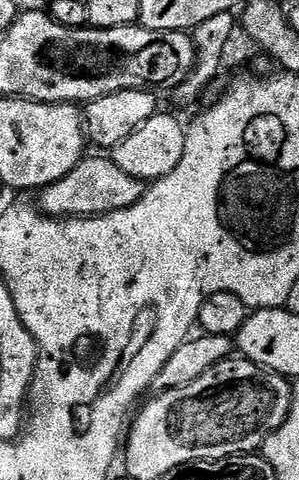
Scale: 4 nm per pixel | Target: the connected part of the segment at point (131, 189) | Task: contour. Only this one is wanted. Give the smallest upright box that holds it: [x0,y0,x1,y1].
[39,157,145,218]

